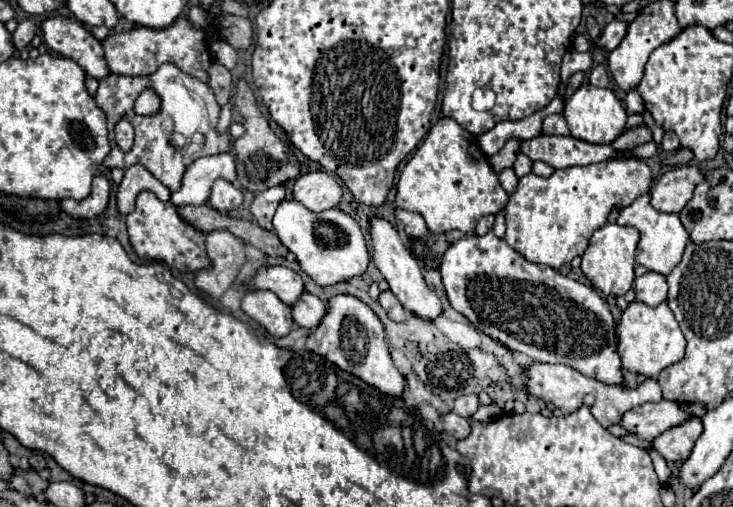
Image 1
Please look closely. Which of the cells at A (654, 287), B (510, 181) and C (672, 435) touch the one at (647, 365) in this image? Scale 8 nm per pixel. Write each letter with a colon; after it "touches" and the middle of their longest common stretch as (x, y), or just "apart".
A: touches (649, 305)
B: apart
C: apart

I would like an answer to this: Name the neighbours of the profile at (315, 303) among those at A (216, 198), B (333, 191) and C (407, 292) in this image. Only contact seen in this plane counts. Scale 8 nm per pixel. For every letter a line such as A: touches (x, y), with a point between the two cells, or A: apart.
A: apart
B: apart
C: apart

